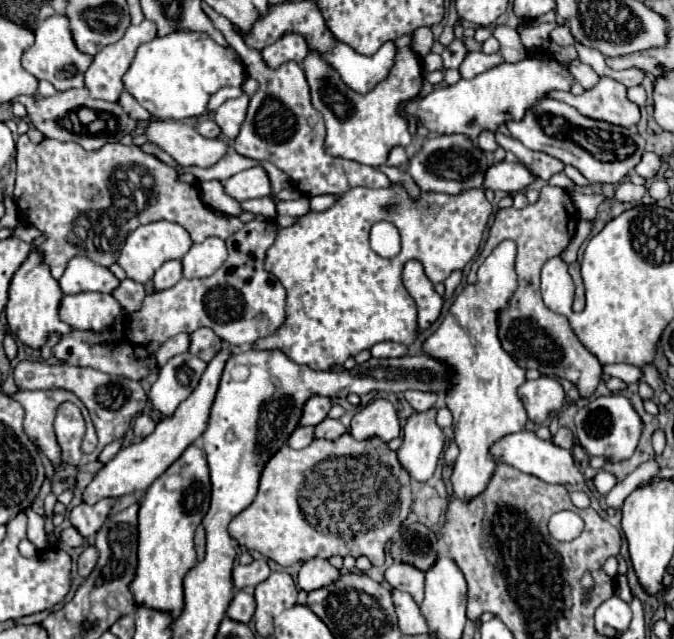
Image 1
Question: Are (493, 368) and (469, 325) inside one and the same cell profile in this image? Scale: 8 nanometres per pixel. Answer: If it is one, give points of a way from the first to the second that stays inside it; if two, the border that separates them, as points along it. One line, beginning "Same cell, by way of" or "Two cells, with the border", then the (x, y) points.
Same cell, by way of (492, 342)

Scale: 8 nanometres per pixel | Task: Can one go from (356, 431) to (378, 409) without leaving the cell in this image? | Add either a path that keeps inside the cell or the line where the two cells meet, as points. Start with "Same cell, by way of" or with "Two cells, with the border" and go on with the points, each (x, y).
Same cell, by way of (364, 423)

